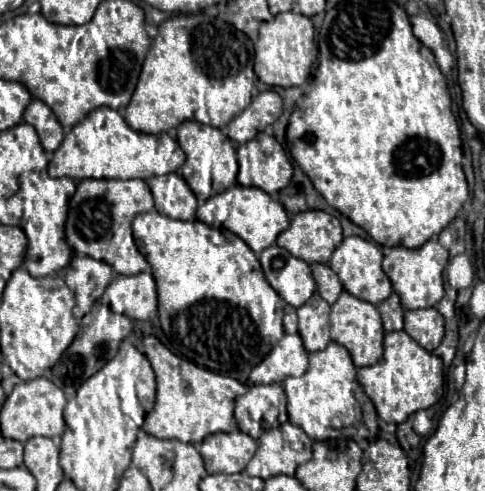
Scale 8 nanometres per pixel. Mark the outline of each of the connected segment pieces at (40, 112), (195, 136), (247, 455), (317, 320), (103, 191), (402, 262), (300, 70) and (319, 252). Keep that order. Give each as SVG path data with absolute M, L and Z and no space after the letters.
M33 100L29 104L29 108L25 110L23 120L37 130L45 152L53 154L57 150L57 146L61 144L61 140L63 140L63 126L53 116L51 108L41 100Z
M189 120L177 128L177 142L181 144L181 148L187 156L185 164L181 166L181 174L183 174L185 182L189 184L189 188L193 188L193 192L195 192L198 201L197 208L201 204L205 204L205 200L209 196L219 194L219 192L239 184L237 182L238 161L236 149L233 148L234 143L227 136L223 136L219 128Z
M217 432L207 436L199 446L199 452L203 456L209 474L243 472L247 462L253 458L255 450L257 442L243 432L231 432L231 434Z
M311 296L301 308L297 308L299 316L299 336L303 338L303 346L307 352L317 352L329 344L329 312L331 306L317 296Z
M81 180L69 202L67 242L75 252L107 262L117 274L149 272L149 262L135 246L131 222L141 212L153 210L153 196L143 180Z
M429 240L417 250L409 250L403 246L395 246L389 250L389 254L383 258L383 272L389 276L393 290L401 298L401 306L405 310L431 308L443 298L443 268L447 266L447 258L447 250L437 240Z
M283 12L277 14L271 22L261 24L259 40L255 44L255 74L263 84L283 88L301 86L309 78L315 60L317 60L315 28L307 16Z
M307 210L293 216L289 228L277 238L277 246L283 246L307 264L327 264L341 240L341 224L335 216L321 210Z

